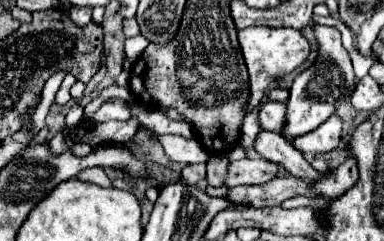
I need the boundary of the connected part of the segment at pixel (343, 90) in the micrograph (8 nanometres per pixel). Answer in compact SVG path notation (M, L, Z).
M314 26L314 36L318 42L318 56L312 64L312 68L304 70L294 78L294 84L290 88L288 98L288 112L286 112L286 126L284 126L284 138L296 138L302 136L314 128L318 128L322 122L326 122L336 108L350 96L350 90L354 90L354 70L350 64L350 56L342 46L340 32L334 26Z

